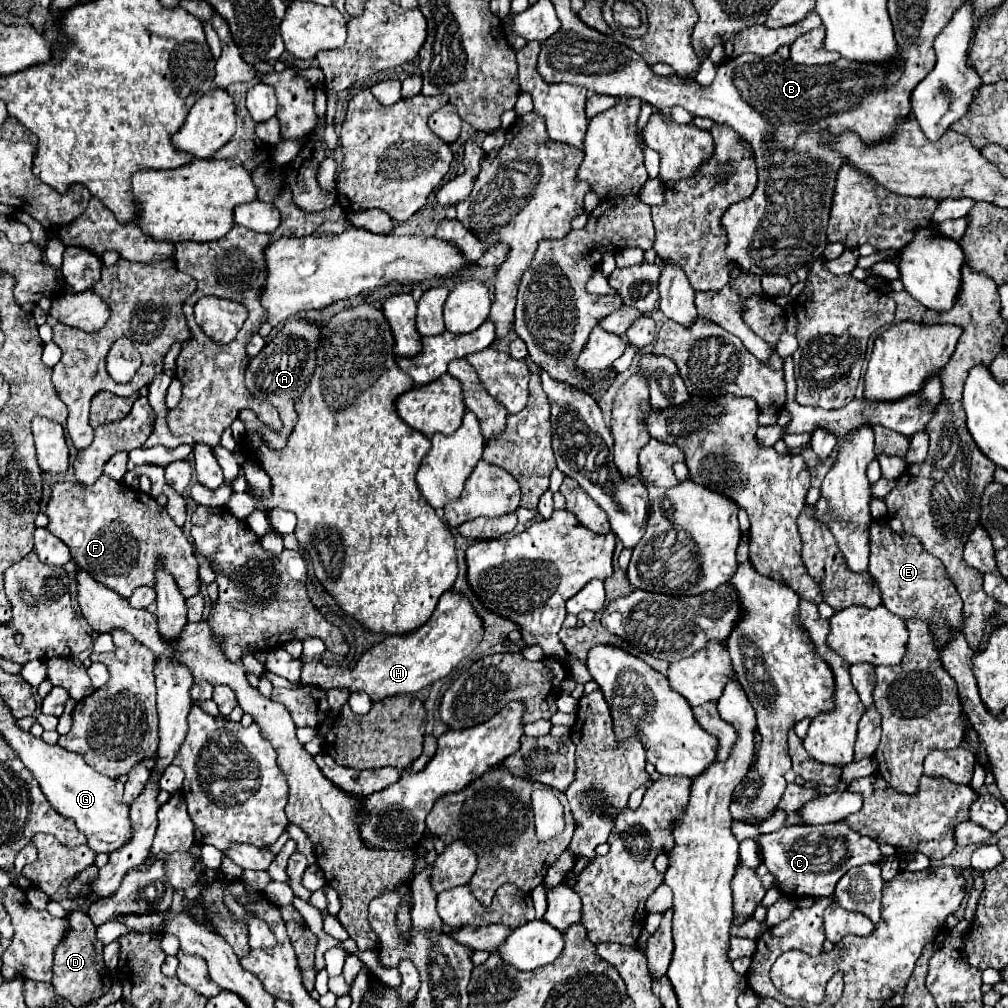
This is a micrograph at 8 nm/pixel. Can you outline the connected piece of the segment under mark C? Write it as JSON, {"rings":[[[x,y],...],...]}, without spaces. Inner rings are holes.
{"rings":[[[830,822],[830,824],[820,824],[820,826],[782,826],[776,832],[764,834],[760,838],[760,854],[764,866],[770,870],[770,874],[776,880],[778,890],[794,900],[800,898],[820,898],[820,896],[832,896],[836,882],[850,870],[862,864],[880,864],[884,860],[880,852],[880,844],[874,838],[866,838],[858,832],[854,832],[846,822]]]}

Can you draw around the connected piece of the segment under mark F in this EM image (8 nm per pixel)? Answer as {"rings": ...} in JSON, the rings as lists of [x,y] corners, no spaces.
{"rings":[[[106,474],[92,486],[56,482],[46,514],[50,518],[48,530],[70,548],[76,566],[122,598],[130,598],[136,586],[154,586],[158,556],[162,556],[166,570],[174,574],[184,598],[198,594],[198,560],[192,546],[182,528],[172,522],[166,508],[156,504],[150,494],[106,478]]]}

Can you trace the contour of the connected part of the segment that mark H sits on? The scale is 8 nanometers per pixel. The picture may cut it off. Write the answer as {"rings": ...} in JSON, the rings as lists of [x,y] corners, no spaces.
{"rings":[[[448,590],[440,596],[440,602],[430,616],[430,620],[418,628],[414,634],[406,636],[388,636],[376,646],[368,648],[352,668],[344,666],[324,666],[318,660],[304,662],[302,682],[318,686],[322,690],[348,690],[348,692],[366,692],[372,702],[398,694],[414,694],[434,680],[448,676],[472,650],[480,644],[484,636],[484,622],[472,602],[454,590]]]}

